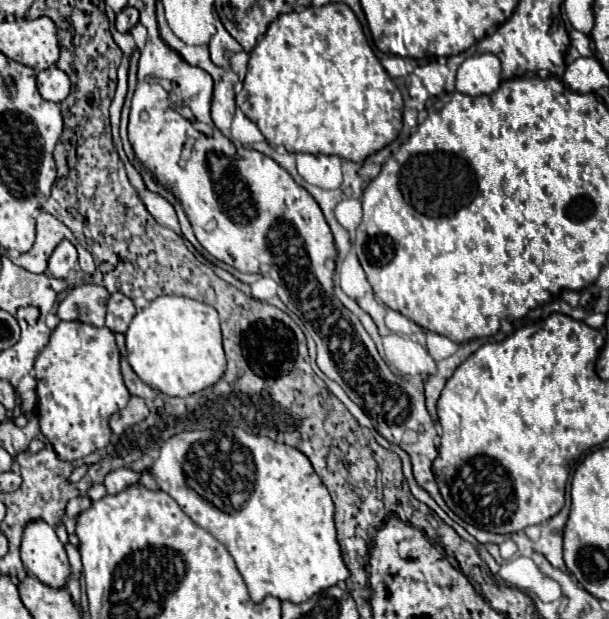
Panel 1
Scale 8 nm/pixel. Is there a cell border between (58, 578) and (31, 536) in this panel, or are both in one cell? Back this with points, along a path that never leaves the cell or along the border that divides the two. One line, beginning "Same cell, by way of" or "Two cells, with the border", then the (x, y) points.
Same cell, by way of (59, 574)

